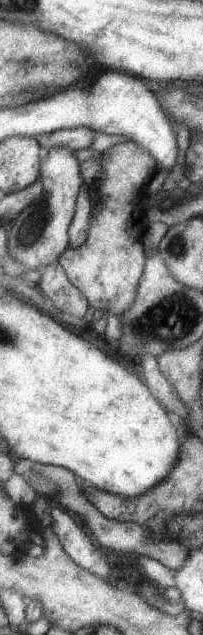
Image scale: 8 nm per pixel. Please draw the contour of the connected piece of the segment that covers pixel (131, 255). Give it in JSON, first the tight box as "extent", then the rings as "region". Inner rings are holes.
{"extent":[59,141,159,316],"region":[[[127,141],[104,152],[101,164],[106,174],[105,179],[96,183],[92,190],[94,209],[91,221],[90,237],[82,247],[69,247],[59,262],[67,269],[73,284],[76,284],[89,297],[95,308],[103,308],[117,316],[128,313],[137,300],[138,290],[148,263],[146,234],[151,220],[148,213],[149,198],[147,187],[153,182],[153,176],[159,168],[158,160],[150,150],[137,141]]]}

